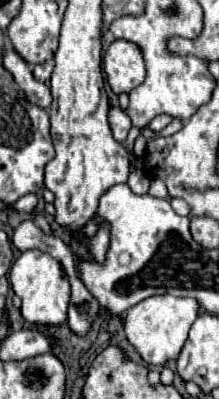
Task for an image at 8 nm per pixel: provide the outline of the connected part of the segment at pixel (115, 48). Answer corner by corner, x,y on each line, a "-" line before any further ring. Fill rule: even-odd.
115,39
103,55
103,73
113,93
129,93
145,79
145,61
139,45

